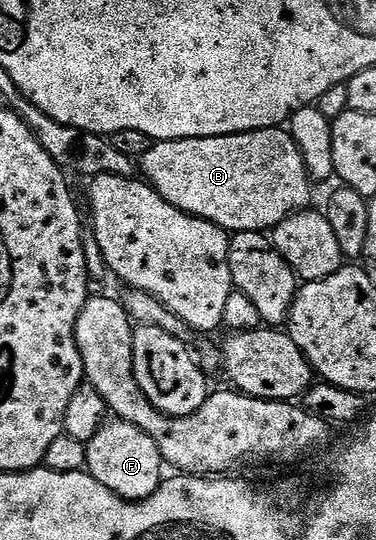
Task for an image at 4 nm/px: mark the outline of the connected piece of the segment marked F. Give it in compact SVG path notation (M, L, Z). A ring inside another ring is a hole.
M108 419L91 440L86 441L87 463L85 471L105 490L113 490L123 500L144 500L149 498L159 488L164 479L165 465L163 456L157 450L153 438L137 430L137 426L129 426L124 420Z

